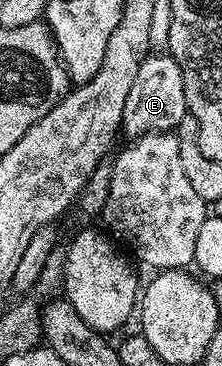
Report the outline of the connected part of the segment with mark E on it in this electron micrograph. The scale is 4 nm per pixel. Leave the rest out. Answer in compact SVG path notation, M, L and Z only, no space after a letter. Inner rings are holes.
M169 53L147 55L140 65L140 70L136 72L136 81L132 81L128 101L124 101L121 130L127 131L130 137L147 135L153 131L173 132L187 114L184 77L174 56Z

